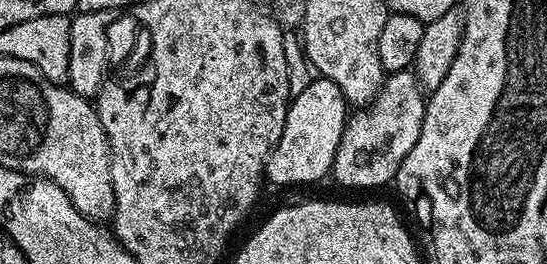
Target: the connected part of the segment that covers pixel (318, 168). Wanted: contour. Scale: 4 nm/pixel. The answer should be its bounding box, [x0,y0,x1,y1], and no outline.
[265,76,349,185]

